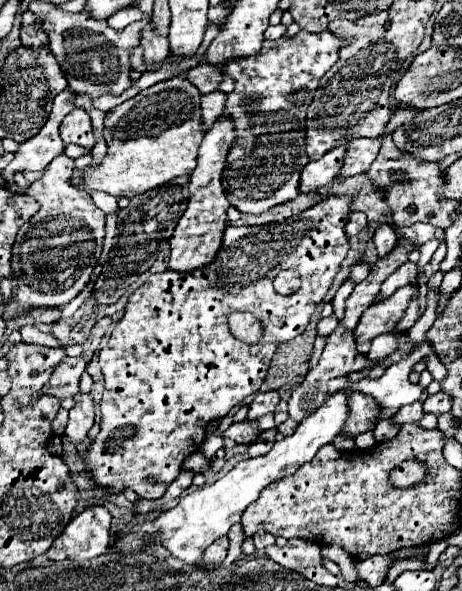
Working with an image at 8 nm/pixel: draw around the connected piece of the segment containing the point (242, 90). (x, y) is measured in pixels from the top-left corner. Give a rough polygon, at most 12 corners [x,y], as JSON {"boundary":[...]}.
{"boundary":[[265,39],[233,59],[229,203],[257,215],[299,195],[303,121],[349,39]]}

